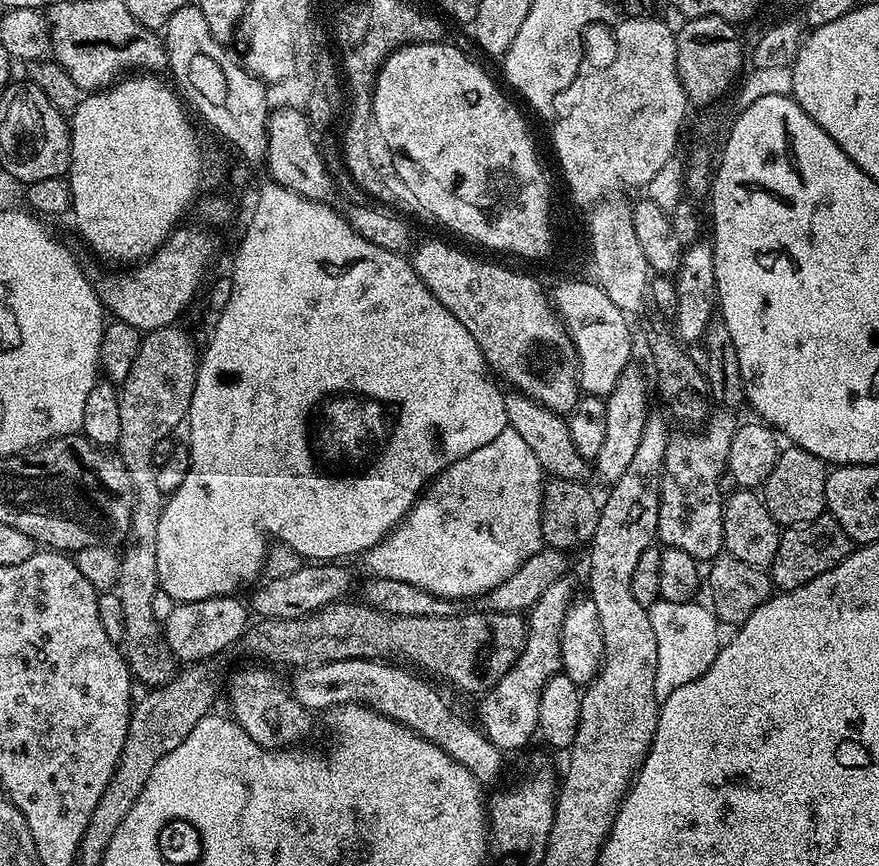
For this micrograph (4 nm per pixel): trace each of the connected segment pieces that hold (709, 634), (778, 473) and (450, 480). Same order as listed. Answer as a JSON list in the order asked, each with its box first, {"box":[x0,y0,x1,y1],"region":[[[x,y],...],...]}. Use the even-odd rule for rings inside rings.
[{"box":[648,600,722,698],"region":[[[655,600],[648,609],[648,617],[650,626],[654,626],[654,639],[658,641],[658,670],[654,678],[654,690],[657,697],[663,698],[674,694],[678,686],[686,686],[710,670],[722,647],[722,628],[711,607],[704,605],[703,608],[700,602],[679,604]]]},{"box":[762,446,826,526],"region":[[[788,446],[781,451],[780,457],[774,462],[774,470],[770,470],[770,478],[766,478],[762,489],[762,499],[769,514],[781,526],[799,526],[812,524],[825,515],[824,499],[826,498],[826,465],[814,454],[795,446]]]},{"box":[362,427,546,602],"region":[[[506,427],[502,430],[502,434],[498,434],[498,438],[494,438],[494,442],[486,442],[486,446],[482,446],[478,450],[474,450],[469,456],[463,456],[445,471],[440,473],[423,492],[420,493],[416,500],[415,506],[400,520],[400,525],[393,528],[391,532],[385,536],[381,544],[376,544],[369,552],[363,553],[362,561],[369,568],[373,577],[382,579],[397,579],[398,582],[409,583],[410,586],[420,587],[424,591],[428,591],[432,595],[439,596],[447,602],[454,600],[468,600],[471,596],[487,597],[496,587],[507,581],[508,578],[524,562],[531,558],[536,552],[542,548],[542,537],[540,534],[540,507],[542,506],[542,498],[544,497],[544,486],[546,483],[546,473],[542,466],[534,458],[534,453],[522,442],[522,437],[515,432],[512,427]]]}]

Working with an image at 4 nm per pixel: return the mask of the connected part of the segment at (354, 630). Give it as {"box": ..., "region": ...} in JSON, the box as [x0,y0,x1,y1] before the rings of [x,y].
{"box":[238,602,526,694],"region":[[[363,602],[348,603],[328,604],[325,608],[320,608],[317,612],[311,612],[302,618],[257,619],[255,623],[245,628],[243,636],[238,641],[239,647],[244,647],[246,655],[257,656],[260,659],[257,661],[265,665],[292,664],[293,669],[309,668],[315,664],[339,660],[407,662],[409,665],[417,664],[412,666],[419,669],[421,673],[429,672],[429,674],[424,673],[429,677],[441,676],[446,683],[454,684],[464,692],[477,692],[477,694],[483,694],[494,687],[511,670],[524,648],[526,620],[519,612],[484,610],[484,612],[464,612],[461,616],[447,614],[432,617],[406,617],[389,616],[380,612],[378,608],[368,607]]]}

